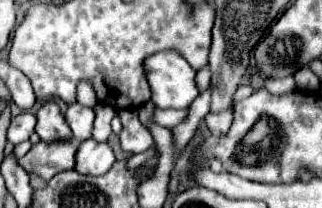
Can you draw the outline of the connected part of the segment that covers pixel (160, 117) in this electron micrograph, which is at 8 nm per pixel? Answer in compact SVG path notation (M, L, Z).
M157 109L153 111L153 123L163 125L163 127L175 127L177 123L181 123L185 119L187 111L177 111L177 109Z

